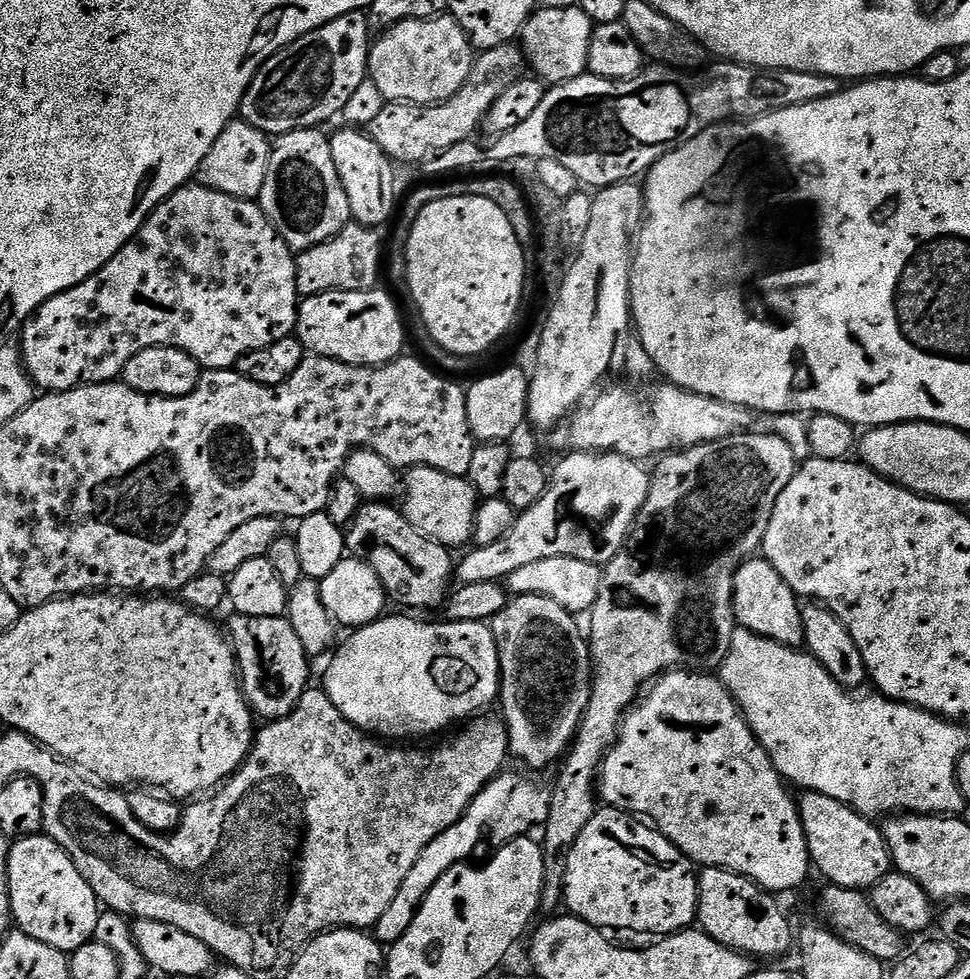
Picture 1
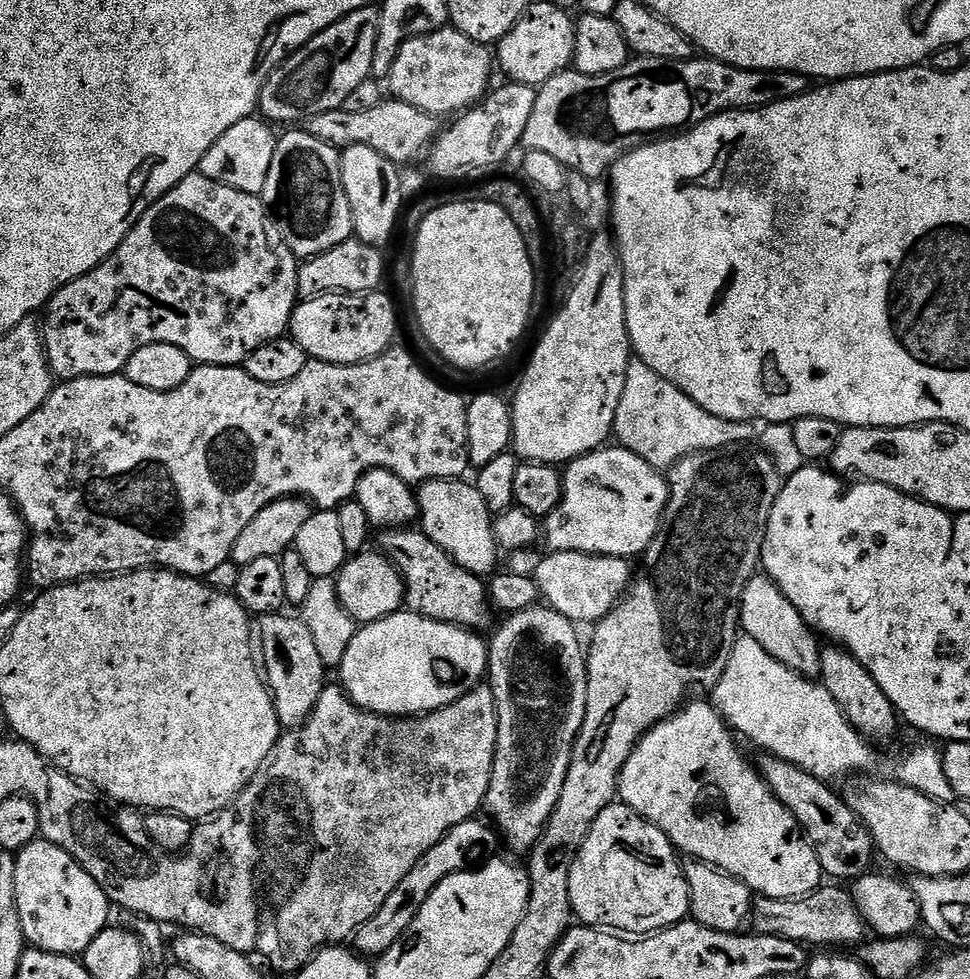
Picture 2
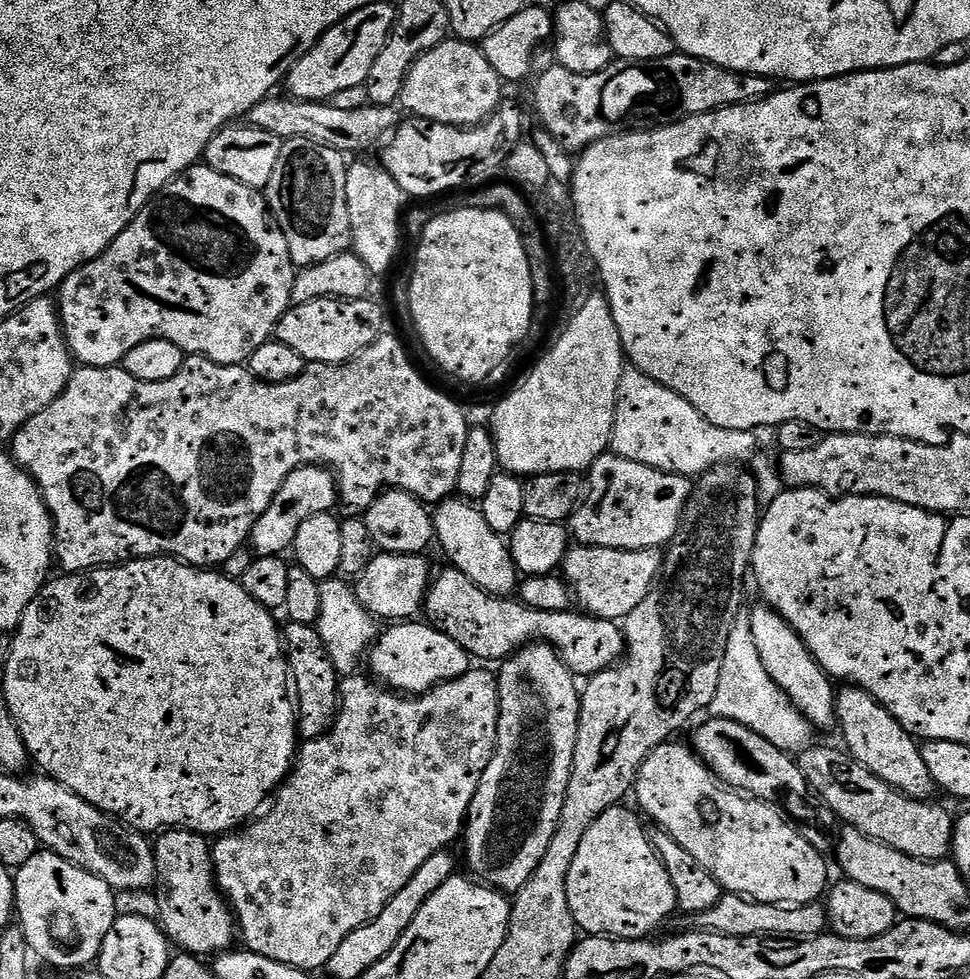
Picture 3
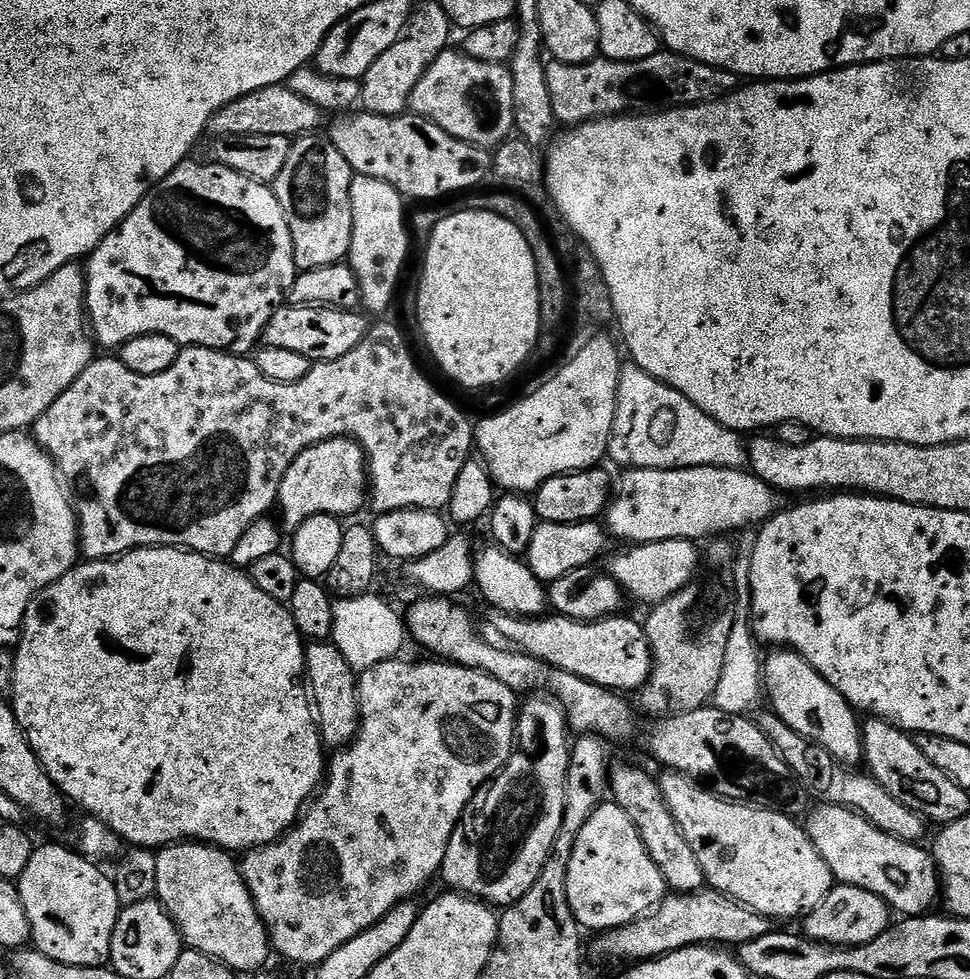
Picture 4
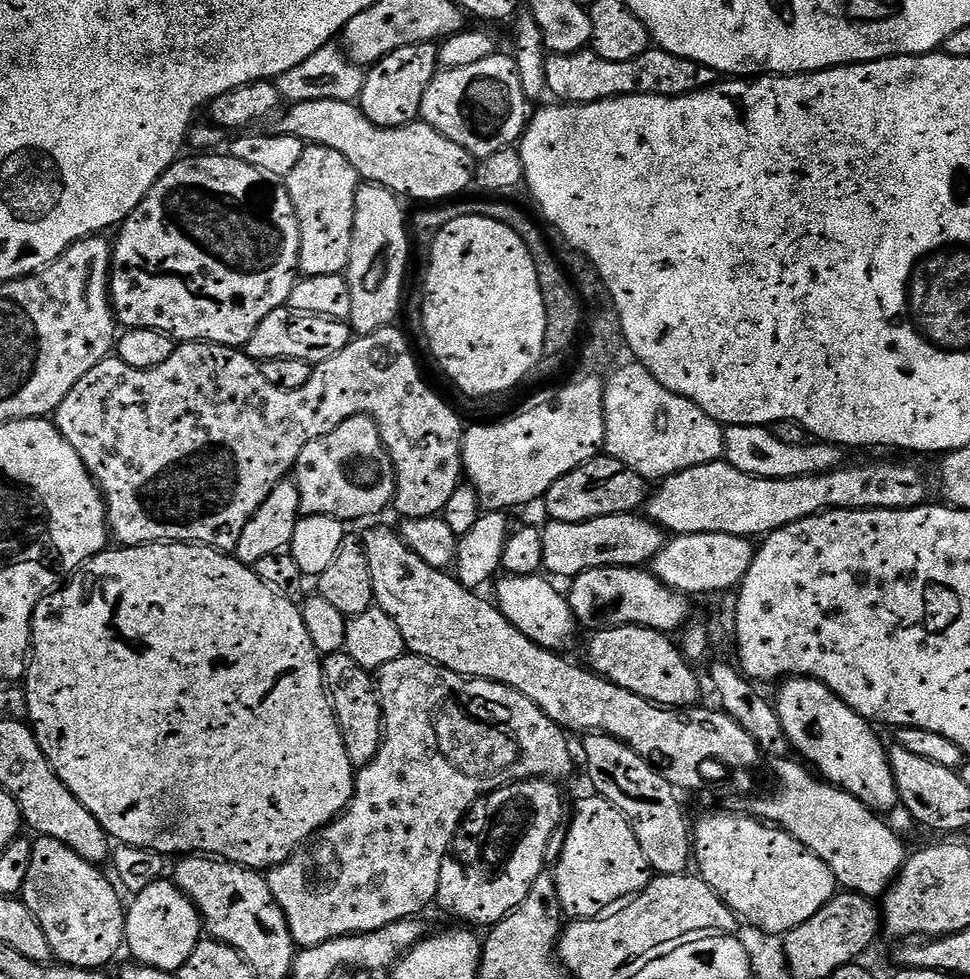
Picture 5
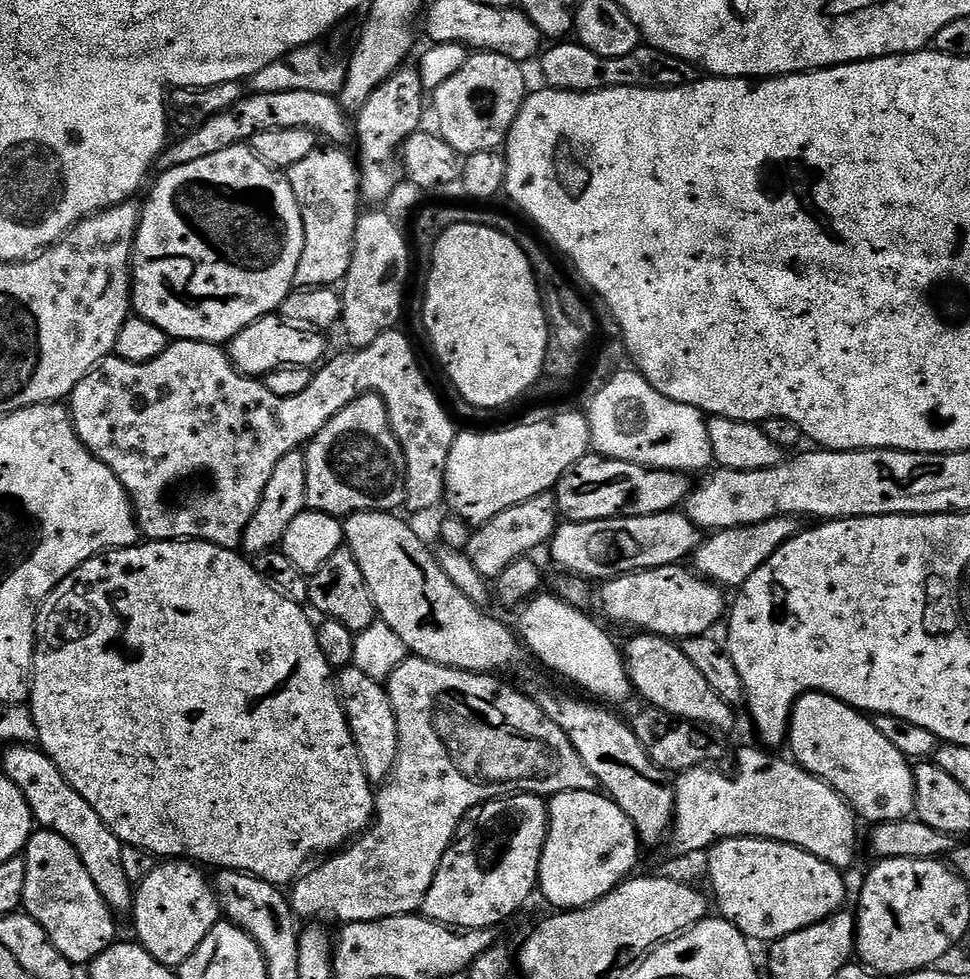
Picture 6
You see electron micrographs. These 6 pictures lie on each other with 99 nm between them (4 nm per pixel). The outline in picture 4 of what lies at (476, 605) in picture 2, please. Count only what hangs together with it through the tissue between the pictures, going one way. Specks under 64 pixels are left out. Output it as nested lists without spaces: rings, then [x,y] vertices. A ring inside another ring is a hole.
[[[544,614],[539,618],[527,616],[493,615],[492,628],[501,636],[505,645],[515,651],[527,652],[529,656],[538,658],[551,668],[566,670],[566,674],[578,674],[586,682],[594,682],[603,688],[610,688],[617,694],[635,693],[643,688],[652,671],[652,652],[648,648],[648,639],[644,633],[644,625],[638,619],[631,620],[625,614],[606,616],[603,620],[571,620],[559,614]]]

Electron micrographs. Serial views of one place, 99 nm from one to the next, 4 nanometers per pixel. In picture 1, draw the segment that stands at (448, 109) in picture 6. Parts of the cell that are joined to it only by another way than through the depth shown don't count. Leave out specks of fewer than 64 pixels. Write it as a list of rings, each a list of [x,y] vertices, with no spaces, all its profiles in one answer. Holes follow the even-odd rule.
[[[451,14],[431,16],[428,20],[403,20],[387,29],[384,36],[373,43],[368,53],[367,79],[378,86],[385,101],[394,104],[441,104],[454,98],[470,78],[474,49],[468,35]]]

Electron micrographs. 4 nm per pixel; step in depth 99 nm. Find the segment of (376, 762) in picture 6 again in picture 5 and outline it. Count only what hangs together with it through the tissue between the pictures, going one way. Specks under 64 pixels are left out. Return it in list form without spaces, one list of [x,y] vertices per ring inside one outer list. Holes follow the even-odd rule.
[[[345,651],[323,657],[322,663],[324,687],[328,690],[336,721],[342,730],[342,742],[346,742],[346,754],[350,754],[353,768],[365,768],[378,754],[380,741],[384,739],[384,715],[380,709],[377,685],[370,672]]]

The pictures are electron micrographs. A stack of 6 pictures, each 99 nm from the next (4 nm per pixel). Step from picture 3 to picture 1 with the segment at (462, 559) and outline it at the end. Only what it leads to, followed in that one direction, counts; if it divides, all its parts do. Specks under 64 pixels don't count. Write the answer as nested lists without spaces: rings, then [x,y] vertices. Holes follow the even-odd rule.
[[[410,468],[402,480],[402,492],[405,492],[402,503],[404,517],[434,542],[449,550],[457,550],[463,549],[467,540],[473,539],[478,497],[474,486],[465,477],[433,468]]]

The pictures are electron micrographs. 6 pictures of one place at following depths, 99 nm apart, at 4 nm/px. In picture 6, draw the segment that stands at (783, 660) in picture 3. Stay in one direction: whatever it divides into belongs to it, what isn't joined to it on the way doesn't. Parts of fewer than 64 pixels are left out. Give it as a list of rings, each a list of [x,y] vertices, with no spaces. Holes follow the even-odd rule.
[[[808,692],[792,708],[787,743],[792,744],[795,763],[811,776],[826,782],[846,801],[861,821],[881,824],[887,820],[907,820],[916,810],[916,773],[908,757],[903,756],[887,738],[878,734],[875,723],[865,713],[824,692]]]

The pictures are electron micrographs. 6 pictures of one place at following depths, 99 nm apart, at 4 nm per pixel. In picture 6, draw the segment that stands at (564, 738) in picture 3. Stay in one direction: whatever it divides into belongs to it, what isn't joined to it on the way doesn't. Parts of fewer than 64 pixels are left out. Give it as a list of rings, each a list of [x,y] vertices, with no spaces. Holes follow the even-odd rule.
[[[522,792],[515,796],[501,796],[498,800],[489,800],[488,803],[480,805],[479,808],[472,809],[460,824],[458,839],[442,858],[442,862],[438,866],[438,874],[434,874],[434,882],[424,899],[422,915],[428,920],[445,924],[451,928],[496,928],[500,926],[503,920],[510,919],[531,898],[532,892],[534,896],[534,893],[537,891],[540,879],[540,859],[542,858],[542,850],[547,837],[548,806],[545,797],[532,796],[528,792]]]

